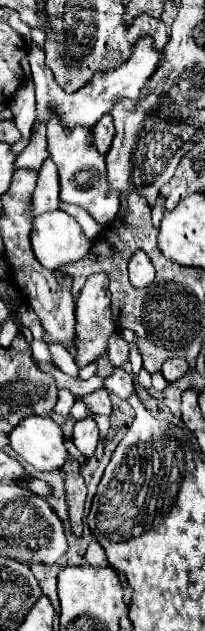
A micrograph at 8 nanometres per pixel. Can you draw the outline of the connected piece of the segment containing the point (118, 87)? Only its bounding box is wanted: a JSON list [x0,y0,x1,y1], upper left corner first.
[28,36,164,128]

